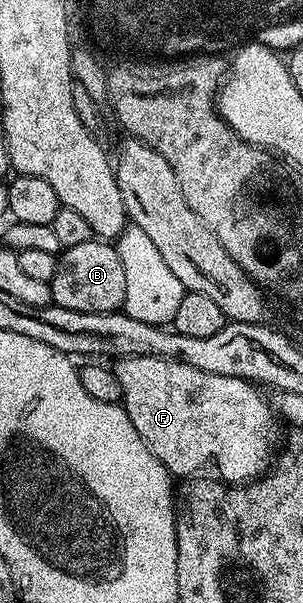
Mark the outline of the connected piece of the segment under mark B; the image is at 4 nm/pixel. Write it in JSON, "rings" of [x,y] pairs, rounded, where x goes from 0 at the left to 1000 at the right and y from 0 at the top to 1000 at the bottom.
{"rings":[[[330,395],[274,401],[264,408],[211,413],[188,425],[182,461],[162,471],[172,502],[191,511],[261,514],[264,517],[380,517],[413,502],[419,488],[419,461],[406,454],[406,434],[393,434],[393,421],[370,403]]]}

